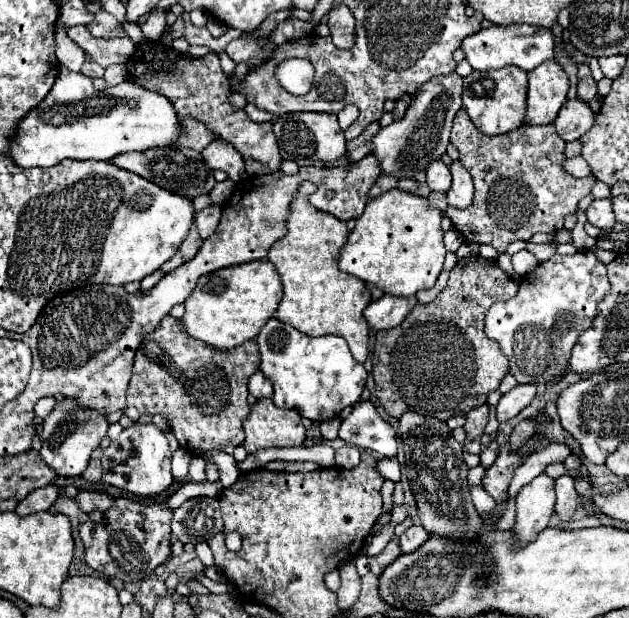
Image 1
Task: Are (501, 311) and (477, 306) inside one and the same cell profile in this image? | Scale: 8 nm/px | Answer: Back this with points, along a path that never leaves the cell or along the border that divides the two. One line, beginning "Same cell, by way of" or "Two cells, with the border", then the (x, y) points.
Two cells, with the border (488, 337), (484, 332), (484, 320), (488, 308), (496, 302), (510, 300), (519, 290)

